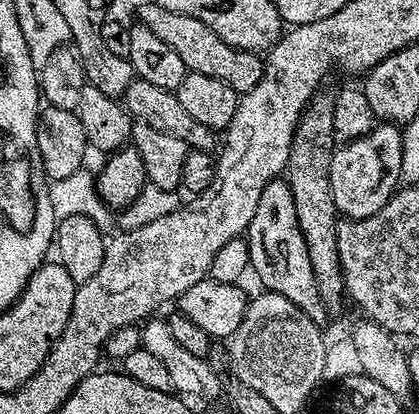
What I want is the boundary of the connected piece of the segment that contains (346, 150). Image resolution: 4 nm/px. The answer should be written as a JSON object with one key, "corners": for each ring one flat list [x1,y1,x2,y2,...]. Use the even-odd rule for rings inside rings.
{"corners":[[378,123,372,132,355,141,339,144,332,155,332,199,339,214,363,221,380,211,403,180,401,171,403,130,393,123]]}

